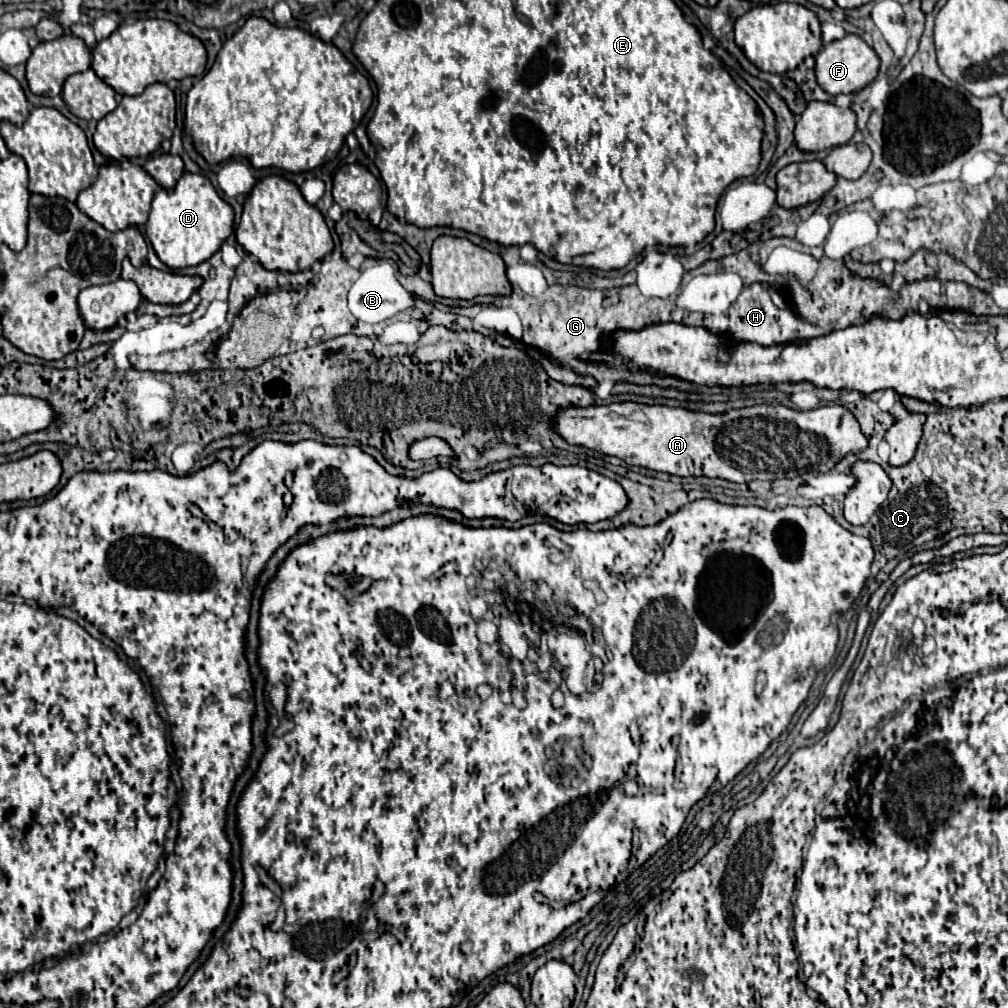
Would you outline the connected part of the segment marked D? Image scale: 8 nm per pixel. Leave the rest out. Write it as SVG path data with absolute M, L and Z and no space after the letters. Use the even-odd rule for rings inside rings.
M183 173L175 187L155 193L145 233L157 257L167 267L179 269L199 265L219 251L223 241L233 233L233 207L219 197L207 177Z

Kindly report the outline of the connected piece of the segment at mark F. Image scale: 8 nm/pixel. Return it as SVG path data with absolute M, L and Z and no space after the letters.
M845 35L843 39L831 41L831 43L823 45L815 57L817 83L829 95L855 93L855 91L867 87L877 77L877 69L879 69L877 53L859 35Z

